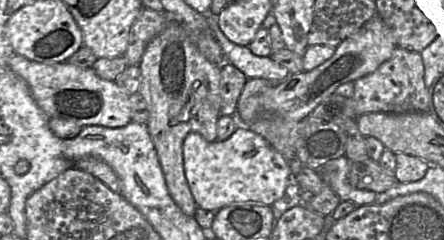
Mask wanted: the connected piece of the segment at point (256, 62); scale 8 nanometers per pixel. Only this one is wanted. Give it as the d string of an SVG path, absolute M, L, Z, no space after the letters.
M210 16L209 29L226 53L230 63L242 71L248 79L263 78L281 82L291 75L287 68L282 67L270 57L256 56L248 46L240 46L231 42L220 30L217 20Z

